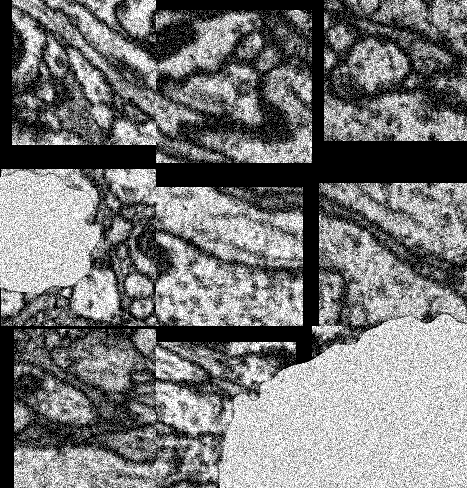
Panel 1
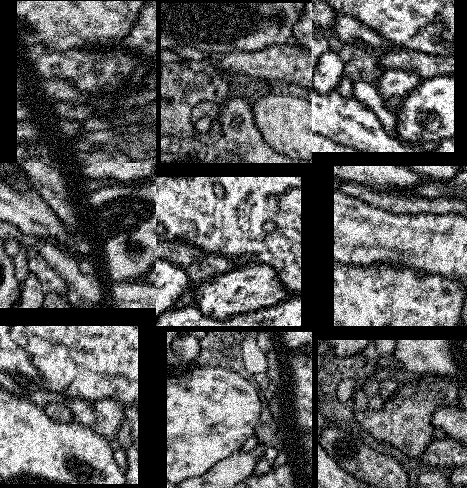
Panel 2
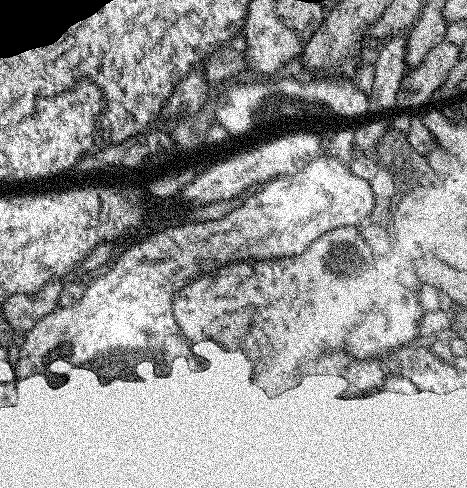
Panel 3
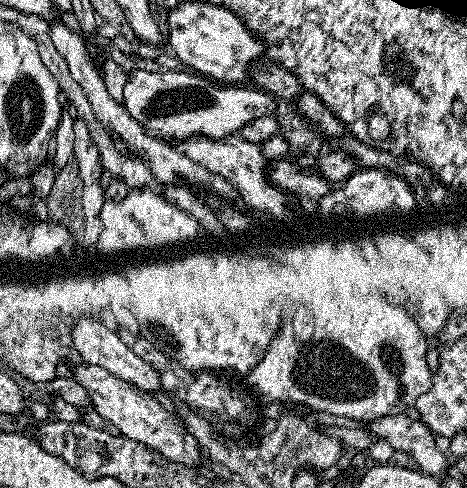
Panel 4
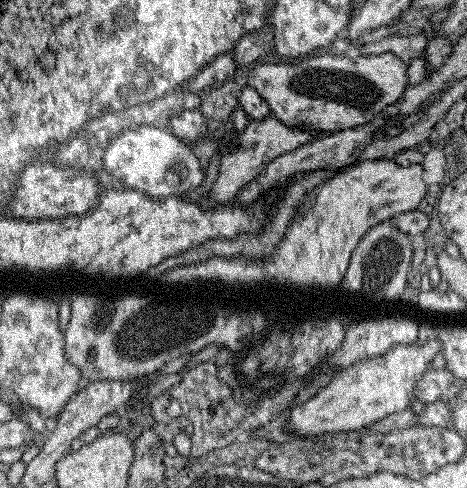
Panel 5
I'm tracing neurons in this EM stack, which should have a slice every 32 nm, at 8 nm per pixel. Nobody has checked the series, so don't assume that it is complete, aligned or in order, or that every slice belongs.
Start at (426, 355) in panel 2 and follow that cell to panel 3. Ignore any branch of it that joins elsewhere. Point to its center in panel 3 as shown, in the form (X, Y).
(394, 321)

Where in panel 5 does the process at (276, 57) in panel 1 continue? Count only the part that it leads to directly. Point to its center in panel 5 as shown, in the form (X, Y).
(240, 121)

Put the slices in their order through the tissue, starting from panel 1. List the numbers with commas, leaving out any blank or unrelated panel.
1, 4, 5, 2, 3

